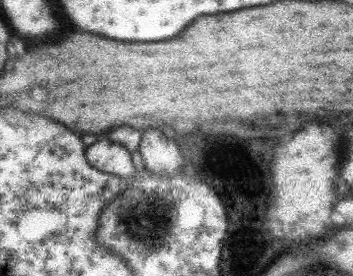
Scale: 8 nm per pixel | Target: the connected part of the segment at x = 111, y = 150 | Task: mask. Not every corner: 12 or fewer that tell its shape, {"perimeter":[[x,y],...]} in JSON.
{"perimeter":[[101,139],[85,149],[89,165],[122,178],[138,175],[130,151]]}

